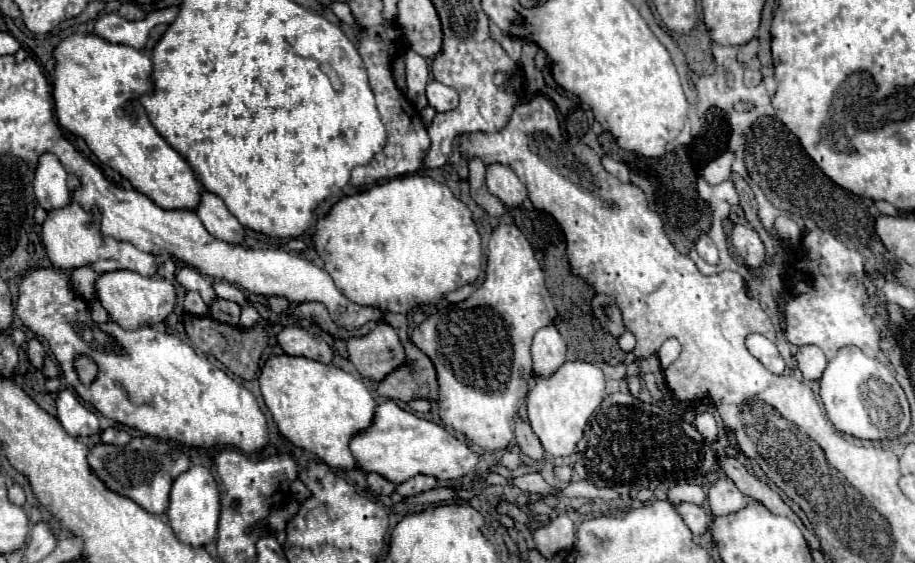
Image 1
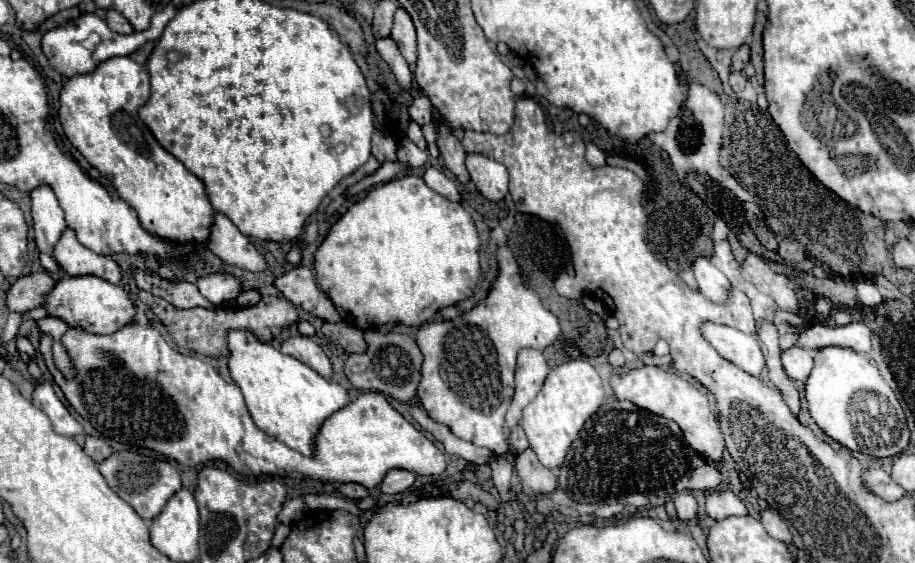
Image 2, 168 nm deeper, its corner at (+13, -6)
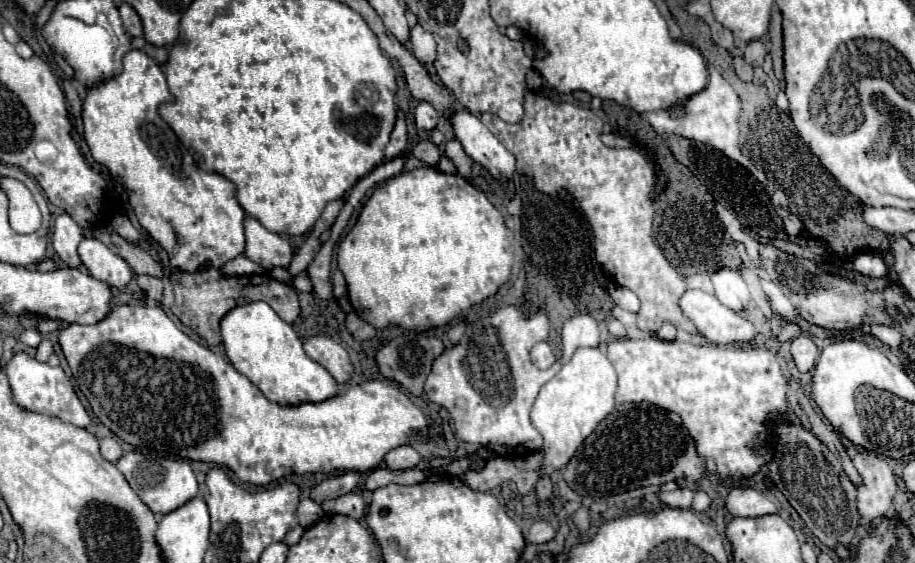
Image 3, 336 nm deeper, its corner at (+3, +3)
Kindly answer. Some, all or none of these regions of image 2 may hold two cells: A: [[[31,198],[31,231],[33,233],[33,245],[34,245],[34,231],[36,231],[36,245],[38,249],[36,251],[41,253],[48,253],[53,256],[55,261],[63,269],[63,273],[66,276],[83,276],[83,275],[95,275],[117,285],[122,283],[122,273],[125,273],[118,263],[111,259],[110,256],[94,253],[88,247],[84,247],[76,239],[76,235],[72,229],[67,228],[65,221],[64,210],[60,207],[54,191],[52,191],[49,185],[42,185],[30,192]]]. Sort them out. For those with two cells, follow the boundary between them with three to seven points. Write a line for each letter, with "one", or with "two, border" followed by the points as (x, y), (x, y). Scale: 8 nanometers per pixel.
A: two, border (66, 227), (53, 248), (53, 255)

